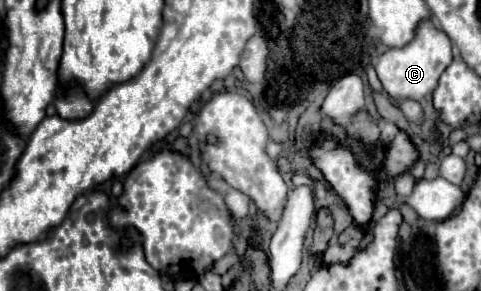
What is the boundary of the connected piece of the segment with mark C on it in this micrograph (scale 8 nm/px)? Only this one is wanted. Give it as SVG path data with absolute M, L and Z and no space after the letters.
M423 20L415 32L415 40L403 48L391 48L383 56L379 56L375 70L377 78L387 92L387 96L393 102L403 102L403 100L421 100L425 94L433 92L441 72L451 64L453 52L451 52L451 40L443 30L437 30L433 20Z

